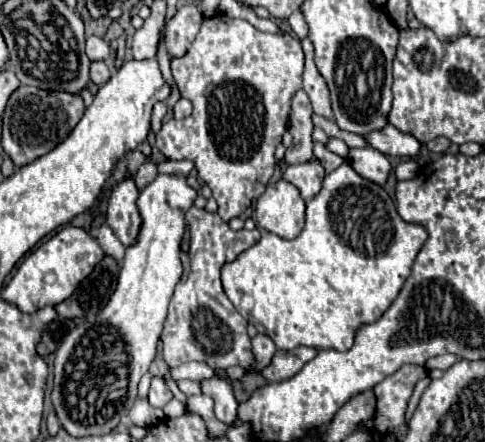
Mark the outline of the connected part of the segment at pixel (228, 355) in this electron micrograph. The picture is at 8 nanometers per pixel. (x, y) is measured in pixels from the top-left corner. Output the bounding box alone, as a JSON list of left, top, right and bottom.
[163,206,259,372]

